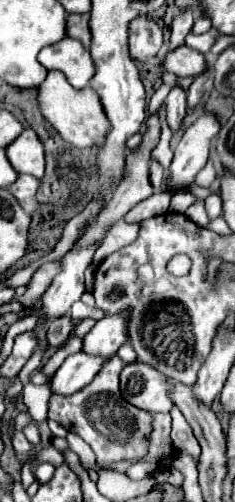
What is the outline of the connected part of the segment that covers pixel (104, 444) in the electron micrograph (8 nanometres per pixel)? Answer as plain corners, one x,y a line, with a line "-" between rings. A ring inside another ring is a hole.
115,354
107,362
103,362
95,380
91,380
83,390
71,396
53,394
49,400
49,418
61,424
65,430
81,436
95,452
97,464
107,466
111,462
121,460
141,460
147,456
149,438
153,430
153,414
127,404
119,390
119,374
123,362

